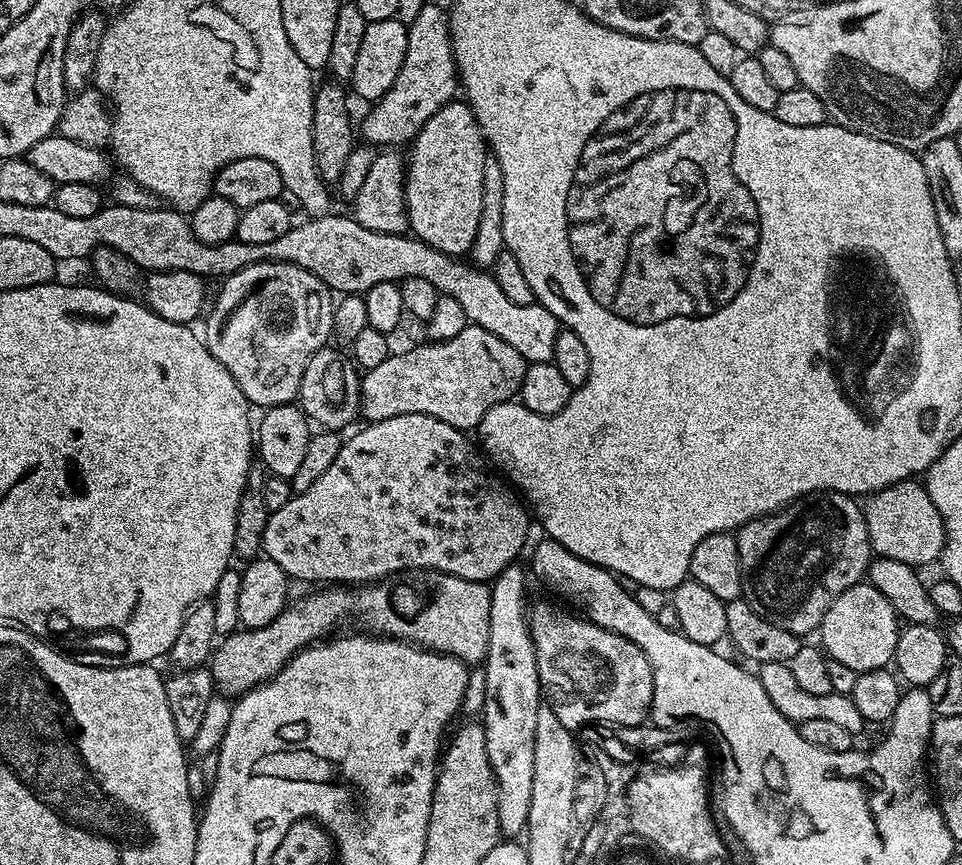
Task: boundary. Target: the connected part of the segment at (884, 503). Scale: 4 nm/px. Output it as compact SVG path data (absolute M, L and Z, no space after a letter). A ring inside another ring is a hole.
M919 479L899 480L889 488L871 493L863 510L870 546L876 556L894 558L894 562L906 562L913 566L932 564L935 560L937 563L943 557L942 514L938 514L938 506L930 502L928 489Z

